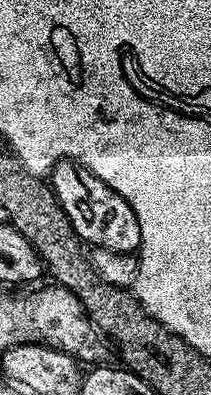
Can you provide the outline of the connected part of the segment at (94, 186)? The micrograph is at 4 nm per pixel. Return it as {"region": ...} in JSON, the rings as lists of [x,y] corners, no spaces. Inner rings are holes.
{"region":[[[61,161],[52,168],[50,186],[77,236],[85,239],[88,245],[103,247],[108,253],[132,253],[139,248],[138,217],[134,217],[134,209],[130,209],[121,192],[110,189],[110,185],[91,175],[86,168],[67,161]]]}

